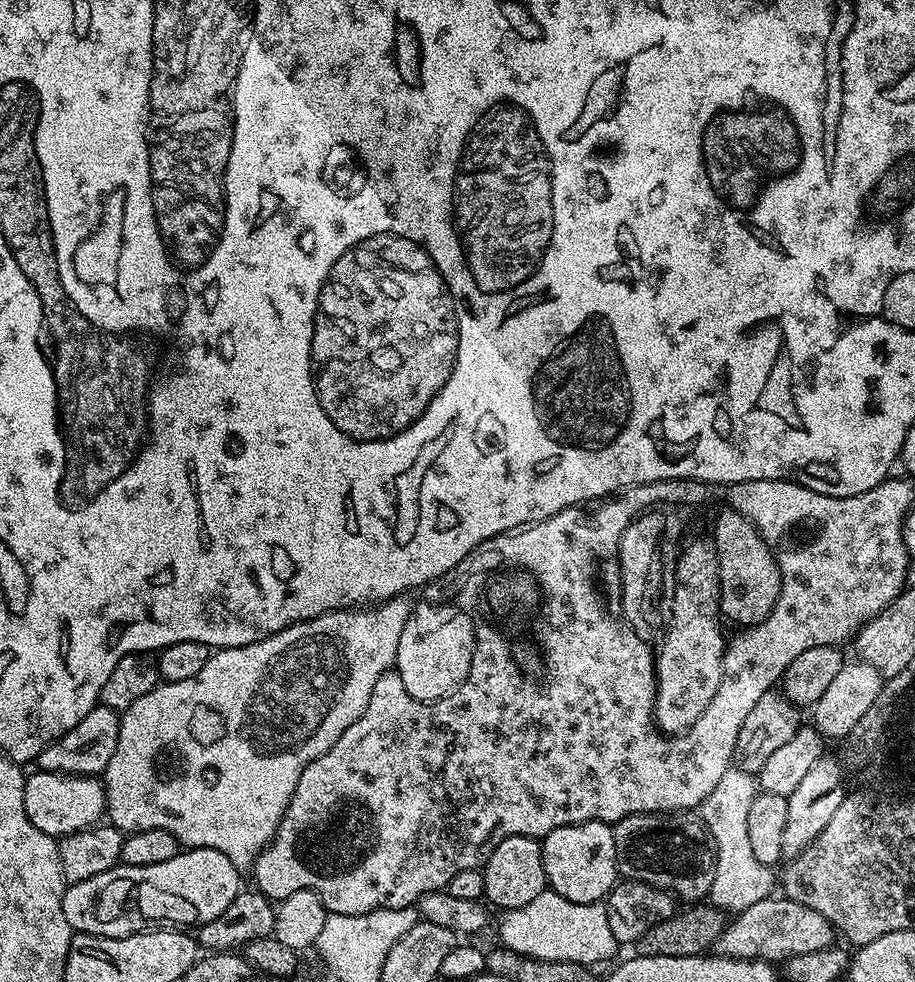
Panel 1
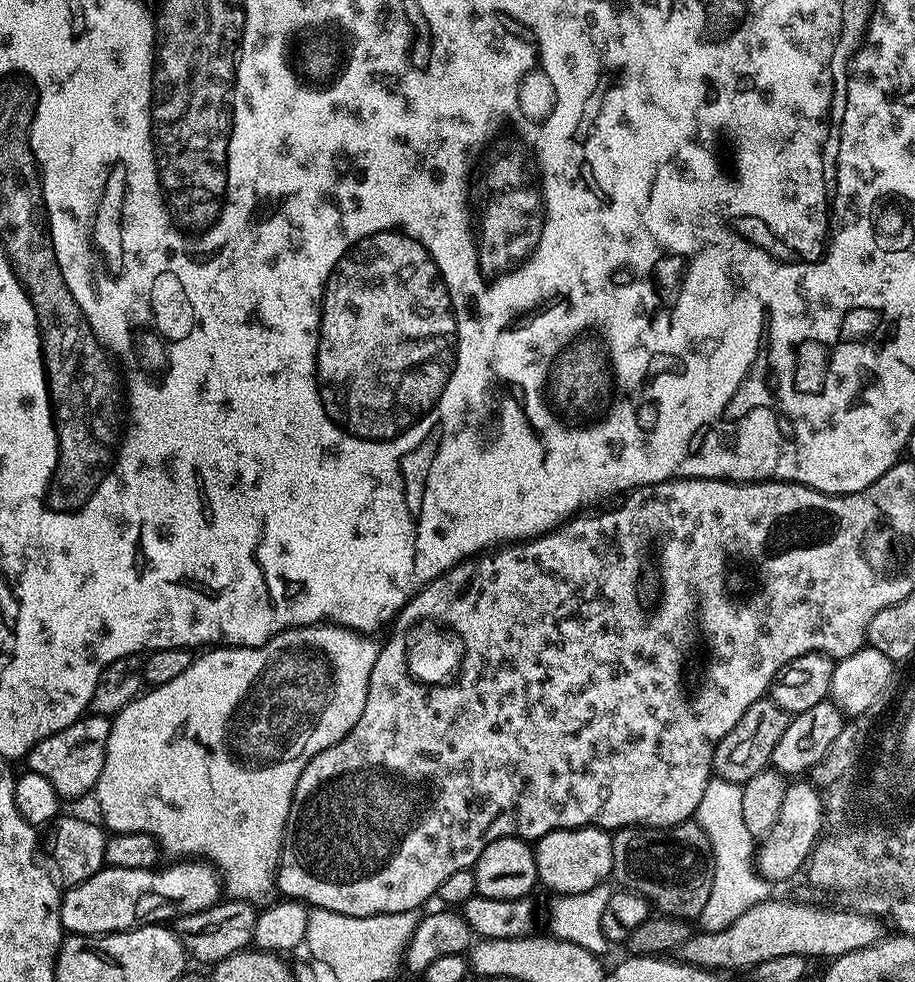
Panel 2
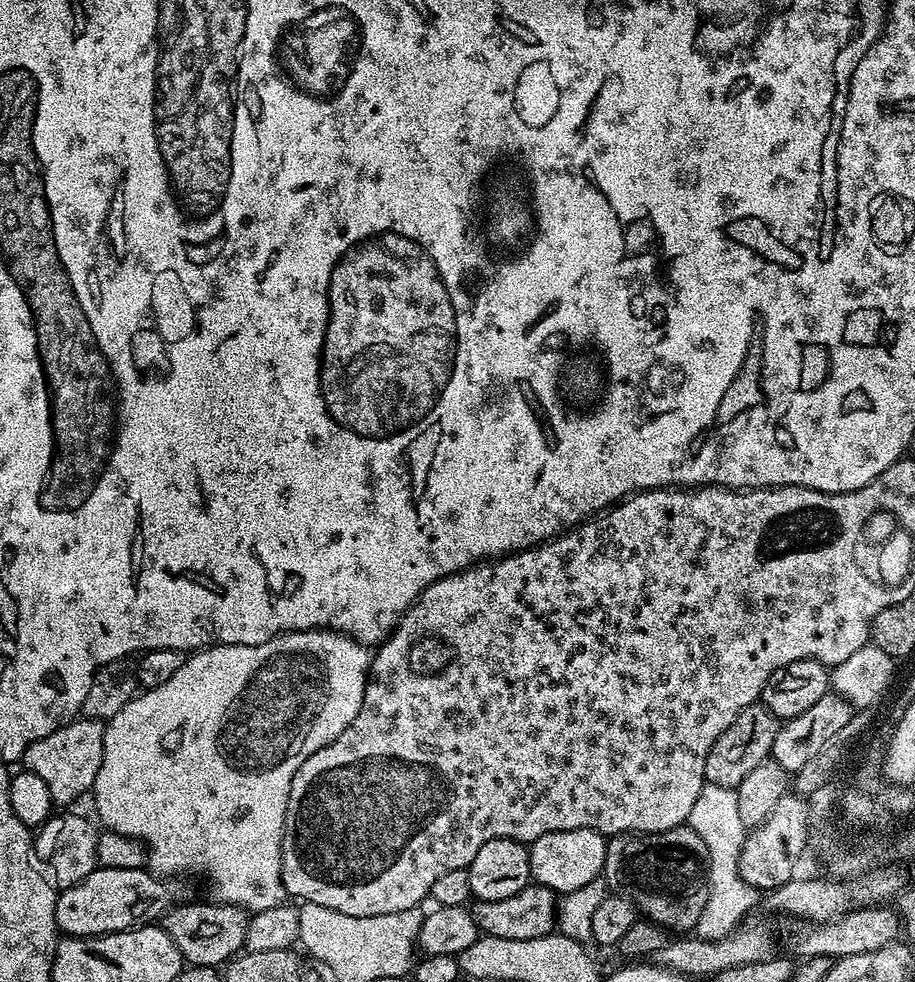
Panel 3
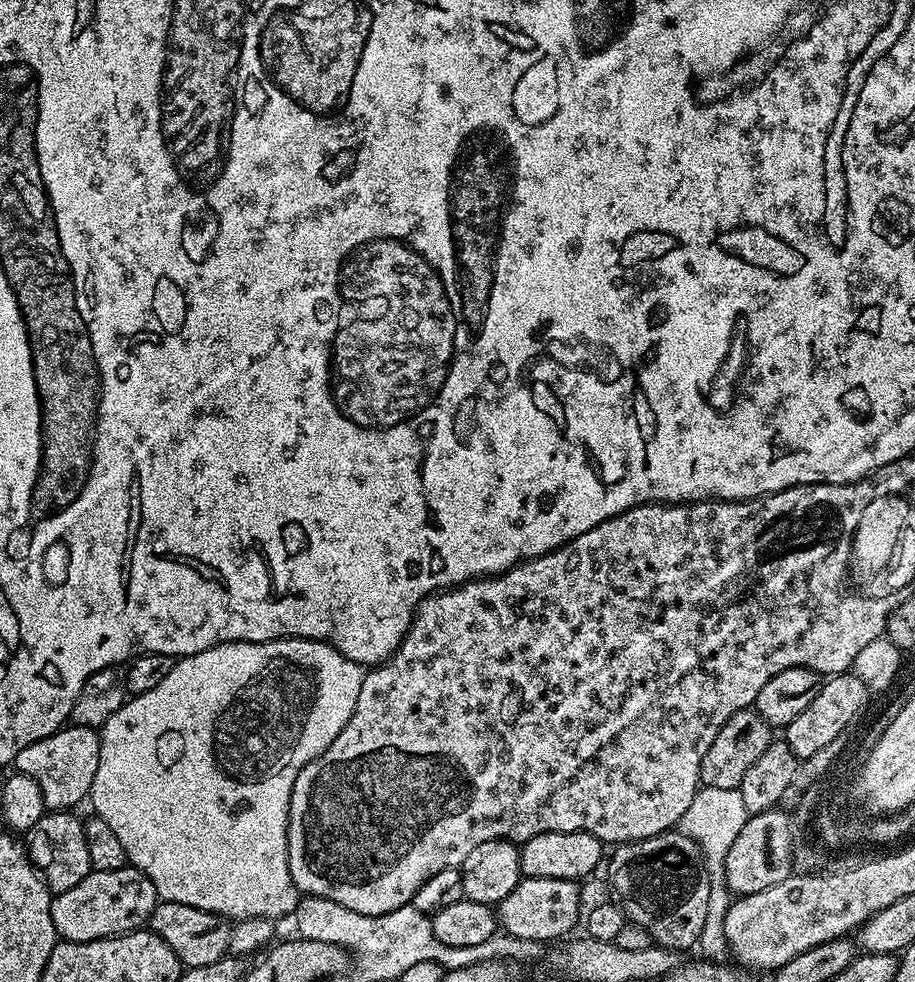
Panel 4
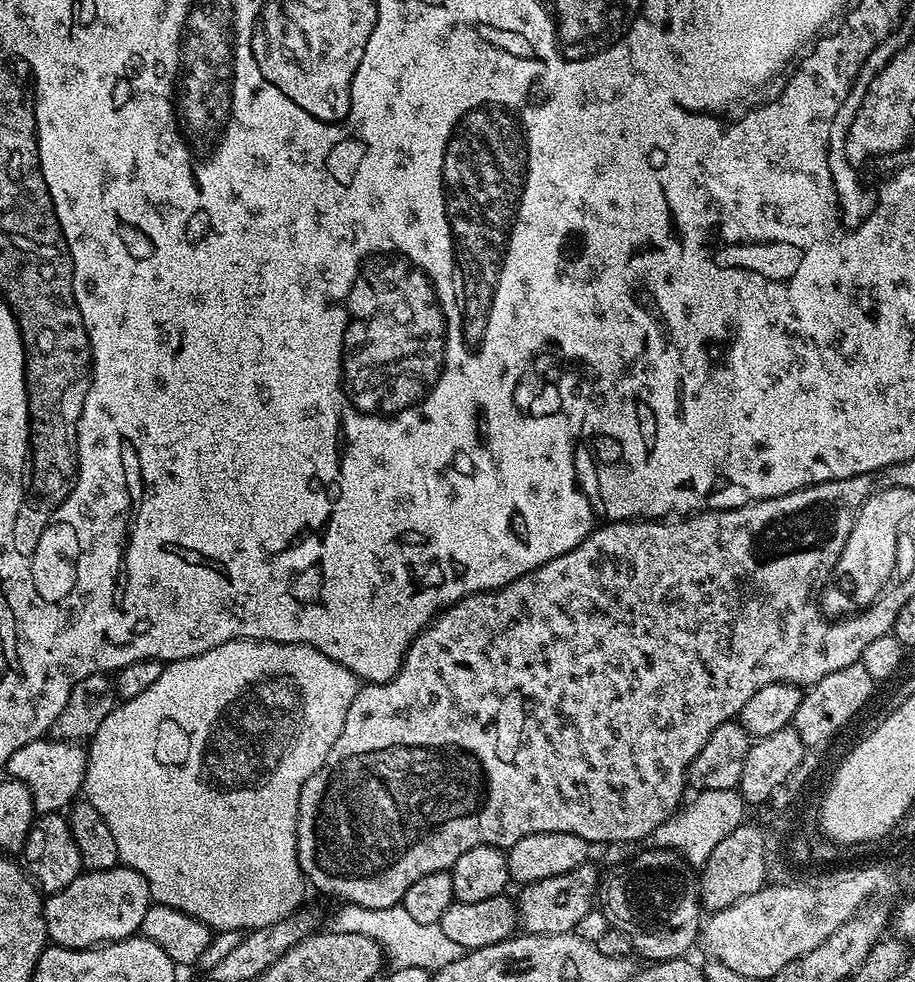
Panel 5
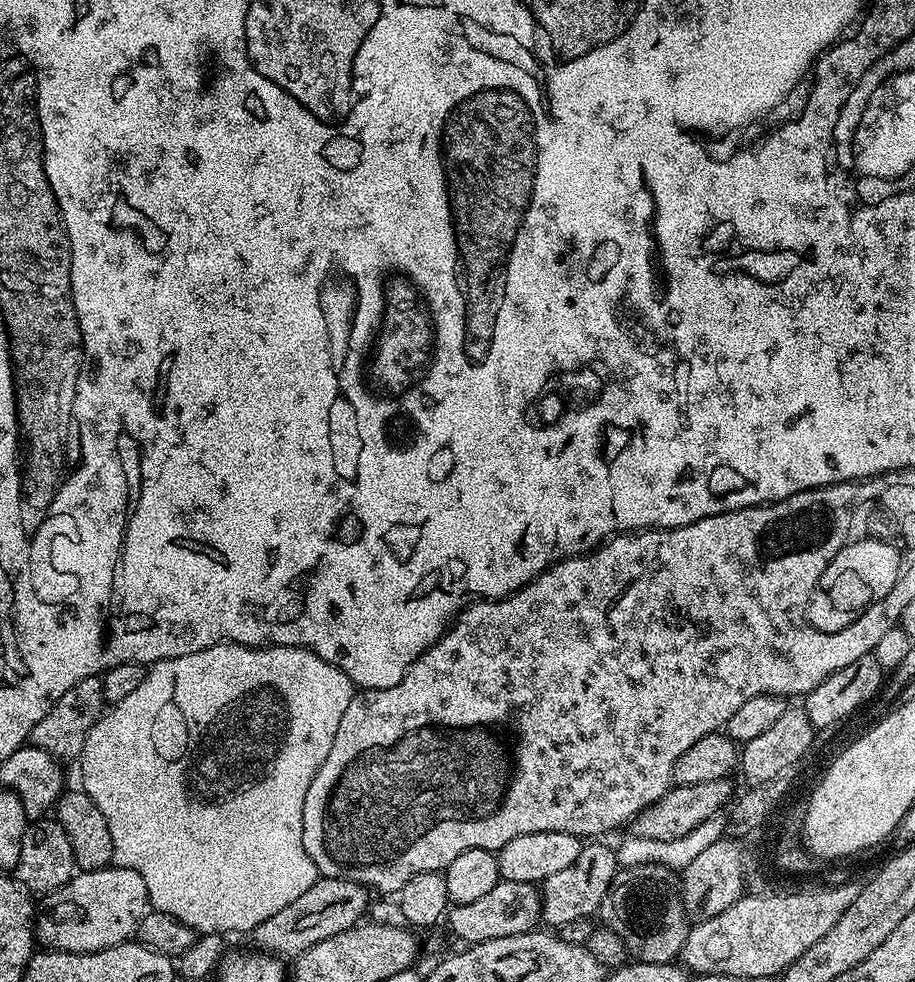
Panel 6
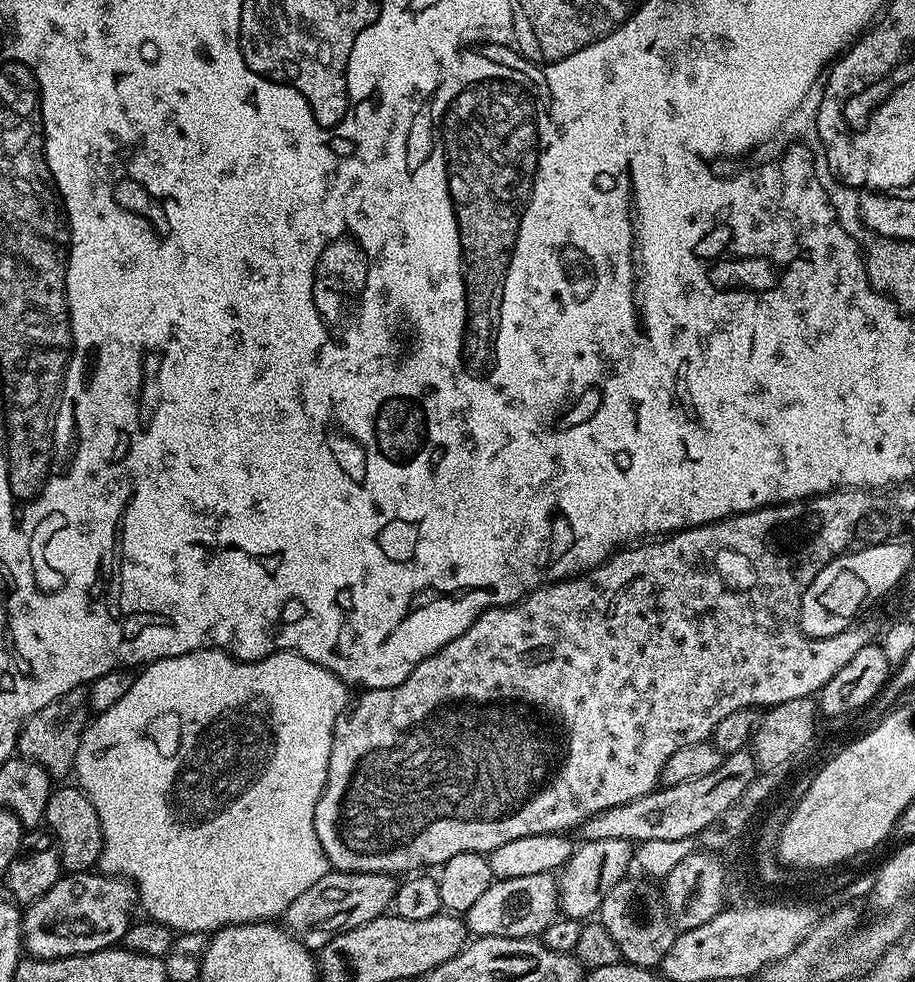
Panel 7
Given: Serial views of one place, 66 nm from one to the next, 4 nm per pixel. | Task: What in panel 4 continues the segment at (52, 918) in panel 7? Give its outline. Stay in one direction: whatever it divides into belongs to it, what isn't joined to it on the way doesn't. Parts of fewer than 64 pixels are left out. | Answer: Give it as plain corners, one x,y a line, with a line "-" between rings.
125,866
105,872
93,870
78,886
53,895
52,917
57,937
74,942
105,940
107,936
122,936
143,929
157,902
154,882
138,869

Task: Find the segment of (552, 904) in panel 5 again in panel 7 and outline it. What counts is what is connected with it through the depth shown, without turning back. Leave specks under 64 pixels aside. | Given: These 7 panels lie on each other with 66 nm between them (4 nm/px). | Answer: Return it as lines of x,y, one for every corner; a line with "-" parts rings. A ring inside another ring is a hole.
602,838
601,840
584,840
573,851
558,876
560,886
560,912
567,919
587,921
600,911
602,902
610,890
620,880
629,875
628,867
634,864
634,844
631,840
-
588,916
588,917
587,917

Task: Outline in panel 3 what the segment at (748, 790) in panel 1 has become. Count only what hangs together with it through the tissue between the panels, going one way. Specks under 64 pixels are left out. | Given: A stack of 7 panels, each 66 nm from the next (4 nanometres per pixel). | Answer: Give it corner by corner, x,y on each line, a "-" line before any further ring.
705,783
704,789
698,794
698,802
694,802
694,810
690,810
686,821
687,827
692,828
694,834
698,834
698,838
702,838
702,842
706,842
708,851
708,908
702,910
702,918
698,918
694,929
695,935
700,936
703,940
717,940
730,935
749,915
747,912
759,902
760,896
762,896
761,889
751,888
740,876
740,855
746,829
742,824
741,815
738,814
738,800
737,789

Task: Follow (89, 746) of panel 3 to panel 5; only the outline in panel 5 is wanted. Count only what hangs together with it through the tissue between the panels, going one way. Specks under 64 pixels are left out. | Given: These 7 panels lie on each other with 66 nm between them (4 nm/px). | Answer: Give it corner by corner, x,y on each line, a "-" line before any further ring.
45,738
26,742
22,750
10,754
6,771
11,779
22,782
30,790
37,813
63,813
81,795
87,765
88,754
83,743

